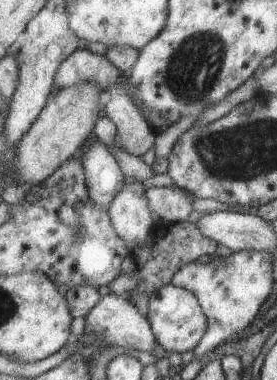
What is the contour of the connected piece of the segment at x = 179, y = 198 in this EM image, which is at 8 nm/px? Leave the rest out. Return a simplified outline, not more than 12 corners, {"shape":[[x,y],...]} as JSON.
{"shape":[[172,184],[145,190],[166,222],[186,220],[195,196]]}

